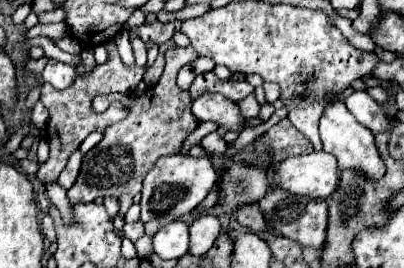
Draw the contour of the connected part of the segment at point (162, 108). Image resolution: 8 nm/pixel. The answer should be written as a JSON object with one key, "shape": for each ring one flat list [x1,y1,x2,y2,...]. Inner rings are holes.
{"shape":[[192,47,168,49,166,67,160,81,154,87,148,87,140,97,132,97,128,93,94,97,92,107,96,113,104,111,112,101,120,101,124,107,130,107,130,115,124,121,108,127,102,141,84,155,80,175,76,183,68,189,68,199,72,203,90,203,96,197,114,197,120,201,120,215,126,215,134,195,140,193,142,181,146,173,154,167,156,159,182,151,184,139,198,127,198,121,190,111,192,97,188,95,188,91,182,91,176,85,176,73,182,65,194,61,196,57,198,55]]}

